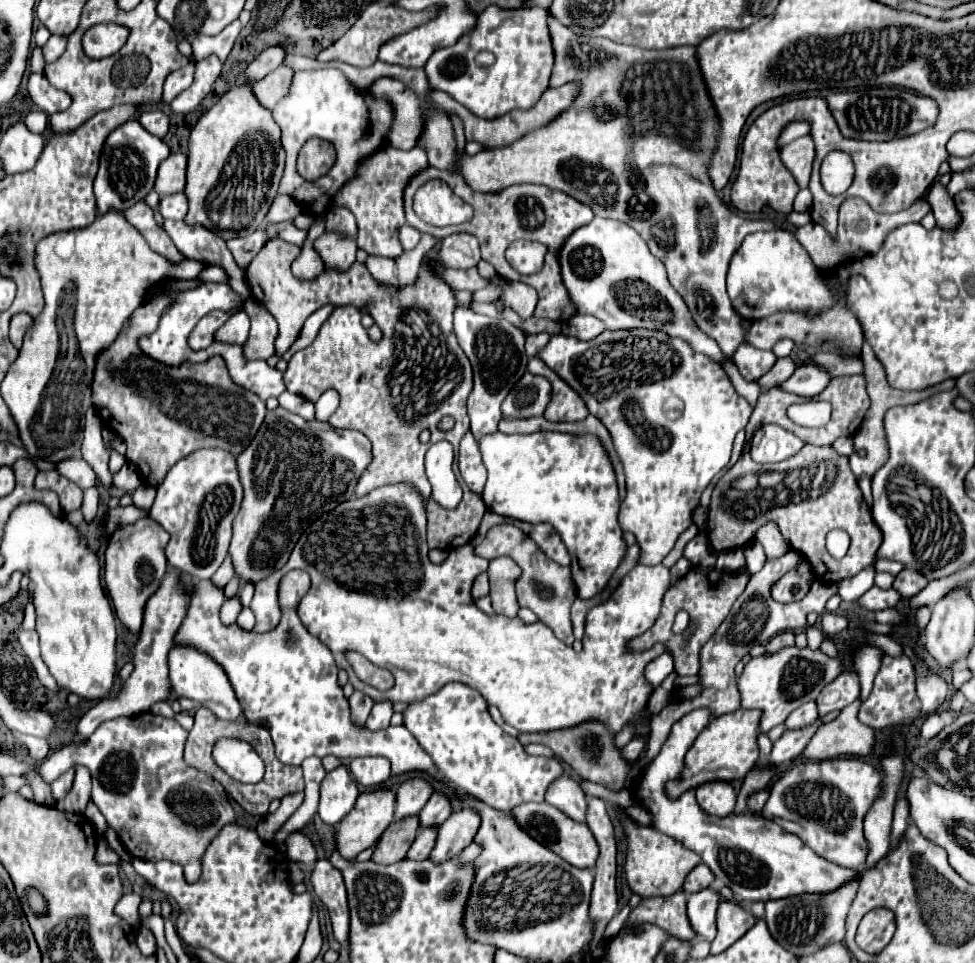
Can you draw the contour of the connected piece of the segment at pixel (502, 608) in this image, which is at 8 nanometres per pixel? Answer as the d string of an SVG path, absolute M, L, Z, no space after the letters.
M504 556L496 558L488 566L488 578L490 578L490 598L492 598L492 608L496 614L504 616L516 616L518 612L518 602L516 602L516 580L518 580L520 568L518 564Z

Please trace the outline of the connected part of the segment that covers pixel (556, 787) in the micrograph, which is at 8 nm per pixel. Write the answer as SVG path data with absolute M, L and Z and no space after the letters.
M566 774L562 776L562 780L556 780L552 784L550 792L546 792L546 802L556 806L558 810L562 810L566 816L570 816L576 822L586 820L586 810L588 810L586 794L580 788L580 784Z

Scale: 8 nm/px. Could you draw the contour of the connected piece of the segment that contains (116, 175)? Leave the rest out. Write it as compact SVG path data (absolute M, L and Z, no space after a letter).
M128 120L126 124L118 126L106 138L106 144L104 144L104 150L100 156L100 170L94 180L98 212L102 214L108 208L116 208L122 212L122 210L134 206L136 202L144 200L148 196L148 192L154 188L160 162L166 160L168 156L170 156L170 146L162 138L144 130L138 120Z

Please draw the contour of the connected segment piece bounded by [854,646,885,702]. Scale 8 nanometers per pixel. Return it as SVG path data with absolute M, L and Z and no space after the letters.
M873 646L862 648L855 656L854 670L860 680L860 699L865 701L872 690L876 673L880 669L882 656L885 653Z

